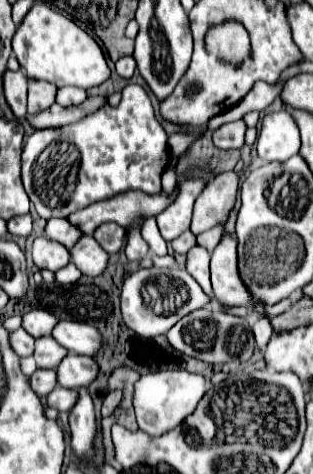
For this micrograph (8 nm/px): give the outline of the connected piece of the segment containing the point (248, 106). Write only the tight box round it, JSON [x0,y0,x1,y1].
[212,79,286,129]

